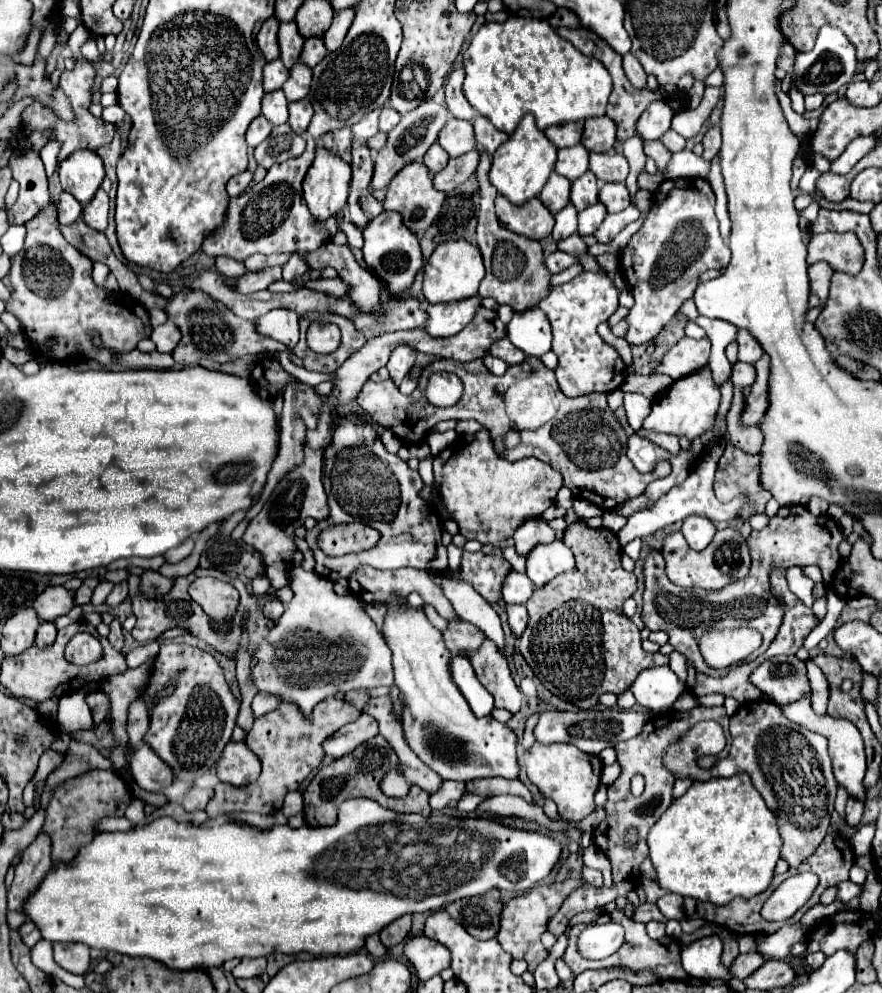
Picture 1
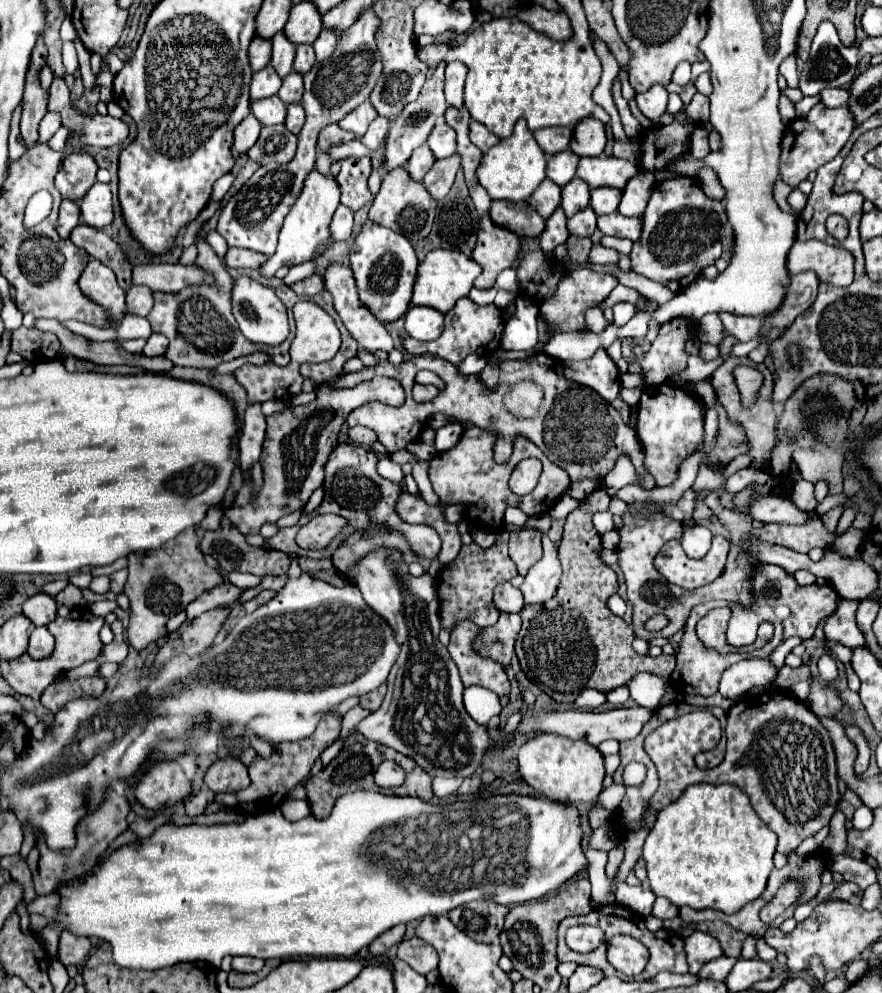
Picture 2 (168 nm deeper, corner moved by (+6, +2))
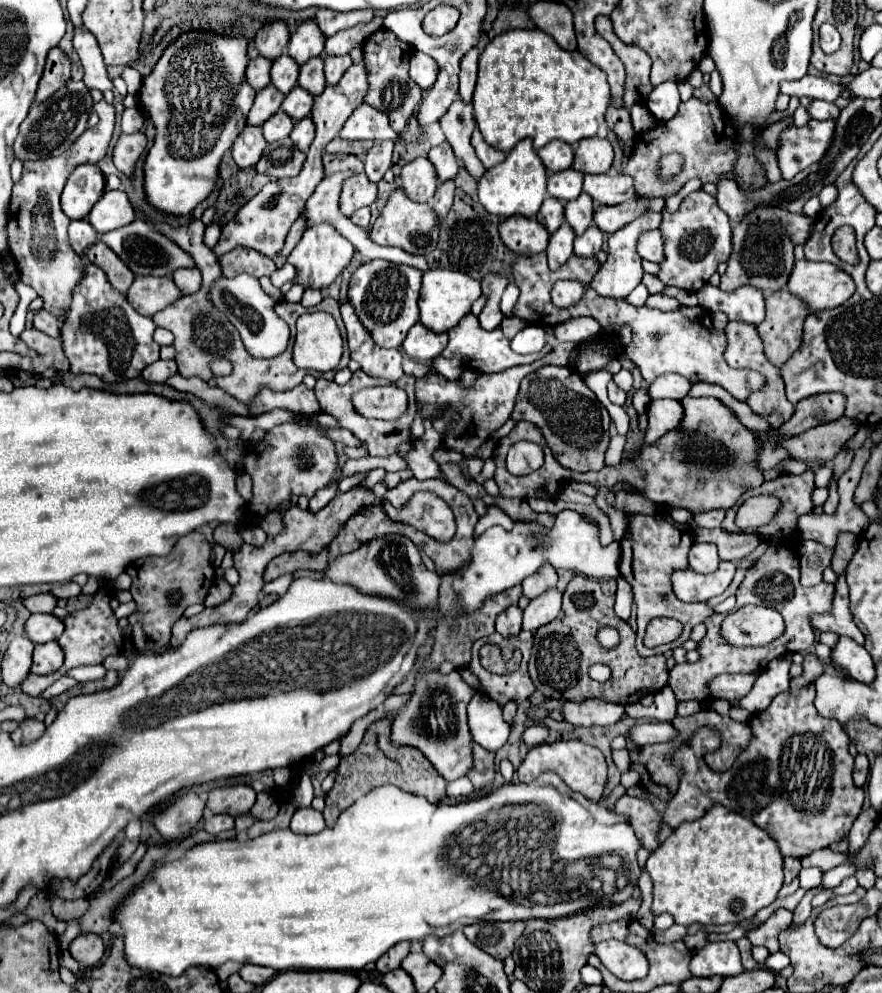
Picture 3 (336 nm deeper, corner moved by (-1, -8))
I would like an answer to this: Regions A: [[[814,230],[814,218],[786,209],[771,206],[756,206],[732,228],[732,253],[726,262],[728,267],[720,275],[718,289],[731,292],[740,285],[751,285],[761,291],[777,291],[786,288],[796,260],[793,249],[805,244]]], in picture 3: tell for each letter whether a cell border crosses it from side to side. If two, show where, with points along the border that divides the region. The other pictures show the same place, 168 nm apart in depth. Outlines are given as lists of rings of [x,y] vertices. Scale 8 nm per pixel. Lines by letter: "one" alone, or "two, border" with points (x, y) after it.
A: one

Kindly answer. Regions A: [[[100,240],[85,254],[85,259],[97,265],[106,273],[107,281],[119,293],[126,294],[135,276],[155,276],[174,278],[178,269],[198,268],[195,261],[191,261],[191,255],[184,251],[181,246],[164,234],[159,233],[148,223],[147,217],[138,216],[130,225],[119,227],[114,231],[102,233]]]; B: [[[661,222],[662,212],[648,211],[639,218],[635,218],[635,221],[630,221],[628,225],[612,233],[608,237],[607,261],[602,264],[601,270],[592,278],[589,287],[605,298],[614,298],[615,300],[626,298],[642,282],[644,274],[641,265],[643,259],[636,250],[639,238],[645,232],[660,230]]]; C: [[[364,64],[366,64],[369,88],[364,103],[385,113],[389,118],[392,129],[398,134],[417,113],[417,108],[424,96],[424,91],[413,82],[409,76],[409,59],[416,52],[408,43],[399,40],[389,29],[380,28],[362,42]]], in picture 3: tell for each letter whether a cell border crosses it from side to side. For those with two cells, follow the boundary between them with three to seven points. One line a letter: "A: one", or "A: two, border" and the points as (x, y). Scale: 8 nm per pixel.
A: two, border (100, 240), (118, 257), (135, 275)
B: one
C: one

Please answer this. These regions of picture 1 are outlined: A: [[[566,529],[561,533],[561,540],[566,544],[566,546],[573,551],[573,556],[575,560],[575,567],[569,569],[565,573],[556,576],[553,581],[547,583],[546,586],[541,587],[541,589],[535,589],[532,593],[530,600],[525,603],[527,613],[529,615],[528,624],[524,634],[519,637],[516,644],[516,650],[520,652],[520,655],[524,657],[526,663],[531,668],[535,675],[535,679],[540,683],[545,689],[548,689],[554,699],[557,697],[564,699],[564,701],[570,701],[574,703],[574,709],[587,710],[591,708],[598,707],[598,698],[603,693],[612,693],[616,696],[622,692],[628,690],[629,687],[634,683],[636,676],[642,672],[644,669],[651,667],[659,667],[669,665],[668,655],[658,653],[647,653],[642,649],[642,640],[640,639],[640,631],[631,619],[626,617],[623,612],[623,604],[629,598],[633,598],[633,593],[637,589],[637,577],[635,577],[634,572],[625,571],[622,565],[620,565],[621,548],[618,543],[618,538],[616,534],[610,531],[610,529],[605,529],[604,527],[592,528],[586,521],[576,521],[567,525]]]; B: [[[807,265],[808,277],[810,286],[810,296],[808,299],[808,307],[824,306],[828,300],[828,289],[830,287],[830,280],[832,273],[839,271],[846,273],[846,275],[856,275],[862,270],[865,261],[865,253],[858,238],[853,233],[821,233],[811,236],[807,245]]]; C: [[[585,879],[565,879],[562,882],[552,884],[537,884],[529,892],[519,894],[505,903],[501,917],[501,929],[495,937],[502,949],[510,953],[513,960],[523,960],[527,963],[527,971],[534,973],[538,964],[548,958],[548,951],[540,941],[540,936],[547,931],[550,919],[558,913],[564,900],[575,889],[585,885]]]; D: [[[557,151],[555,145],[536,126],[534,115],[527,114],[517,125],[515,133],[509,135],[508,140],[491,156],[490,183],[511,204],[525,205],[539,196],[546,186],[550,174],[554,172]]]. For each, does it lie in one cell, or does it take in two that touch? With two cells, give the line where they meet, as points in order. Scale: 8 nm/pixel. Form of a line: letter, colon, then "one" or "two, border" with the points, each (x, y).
A: one
B: two, border (809, 265), (814, 262), (824, 261), (834, 271)
C: one
D: one

